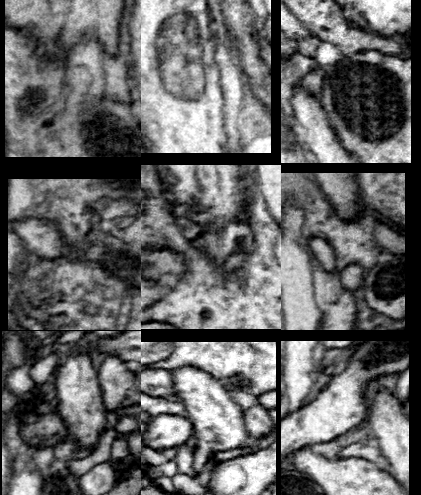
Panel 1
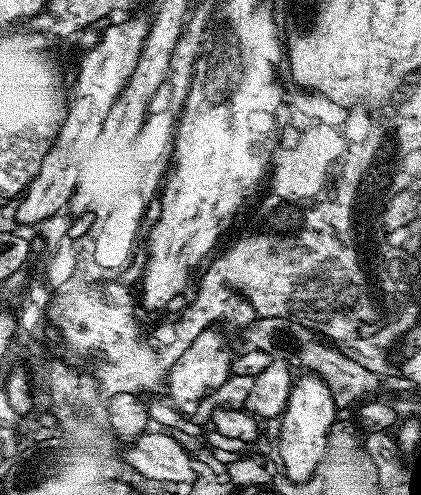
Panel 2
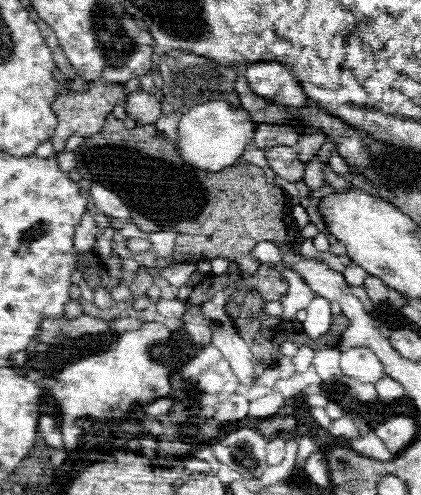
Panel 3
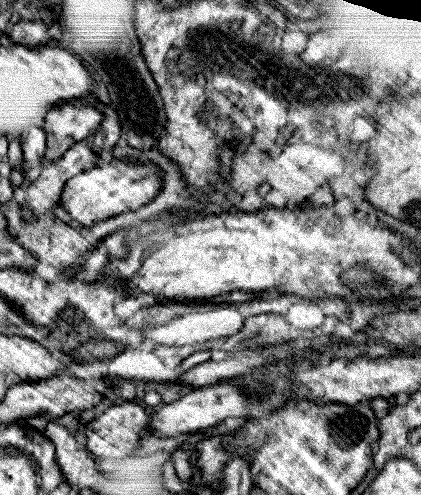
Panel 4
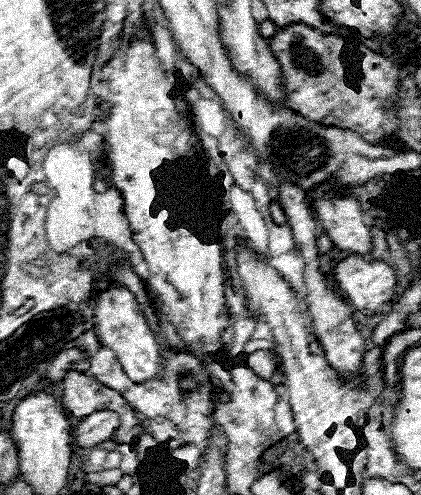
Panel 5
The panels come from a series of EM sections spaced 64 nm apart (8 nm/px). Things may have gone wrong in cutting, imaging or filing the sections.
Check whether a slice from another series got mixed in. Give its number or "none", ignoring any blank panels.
3

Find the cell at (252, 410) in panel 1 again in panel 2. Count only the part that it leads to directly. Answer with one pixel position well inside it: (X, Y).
(127, 411)

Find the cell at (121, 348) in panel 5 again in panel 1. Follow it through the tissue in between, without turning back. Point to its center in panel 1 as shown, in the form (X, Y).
(219, 426)

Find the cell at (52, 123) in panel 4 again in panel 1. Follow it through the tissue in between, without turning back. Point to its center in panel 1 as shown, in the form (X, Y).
(118, 382)

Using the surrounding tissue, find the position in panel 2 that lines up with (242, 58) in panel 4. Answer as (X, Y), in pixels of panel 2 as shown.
(372, 273)

